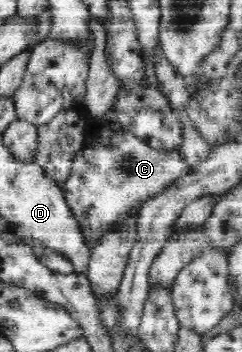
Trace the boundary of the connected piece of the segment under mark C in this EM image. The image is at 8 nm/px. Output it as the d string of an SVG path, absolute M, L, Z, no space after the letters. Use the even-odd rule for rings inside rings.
M124 130L115 132L106 140L91 139L91 142L76 153L69 177L58 186L63 192L71 213L80 225L87 247L93 248L107 231L113 231L115 225L123 223L123 219L129 219L129 215L133 215L131 209L136 209L138 212L149 199L161 193L165 187L171 187L179 177L191 173L192 167L183 160L183 156L177 150L152 148L142 139Z

